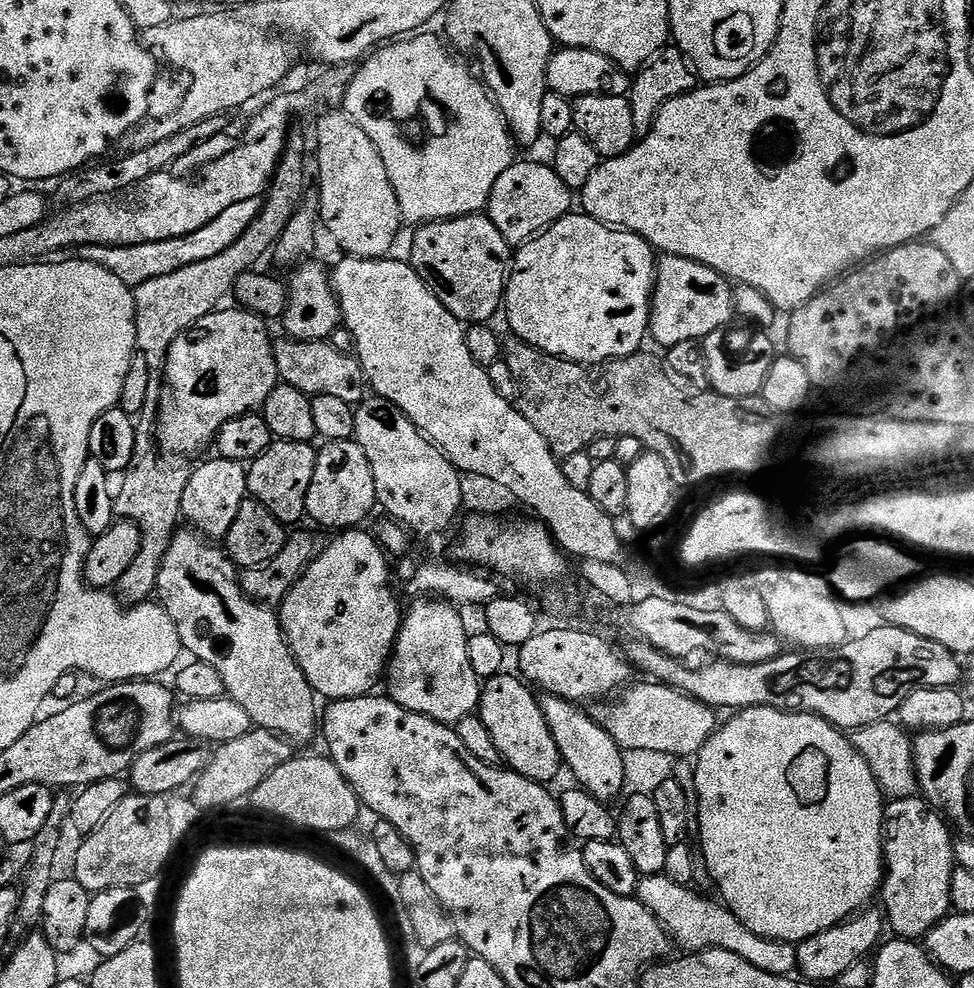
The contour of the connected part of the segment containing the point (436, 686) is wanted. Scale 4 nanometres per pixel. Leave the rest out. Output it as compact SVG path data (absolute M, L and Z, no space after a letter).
M416 598L412 605L407 605L400 622L400 632L396 635L396 646L392 650L392 659L386 669L387 695L406 710L429 716L440 724L454 726L462 718L473 715L480 707L482 681L470 667L468 653L469 629L464 629L464 620L460 617L461 609L439 598Z

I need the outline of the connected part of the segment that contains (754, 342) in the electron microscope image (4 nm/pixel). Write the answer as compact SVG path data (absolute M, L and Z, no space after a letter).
M729 326L714 330L714 334L710 334L702 342L706 384L719 396L729 396L730 398L754 396L762 390L766 374L774 359L772 340L764 333L767 331L757 330L752 326L736 327Z

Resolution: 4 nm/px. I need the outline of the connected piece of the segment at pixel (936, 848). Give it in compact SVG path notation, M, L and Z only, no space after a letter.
M919 795L889 801L885 805L884 860L885 876L881 884L880 900L884 902L884 914L889 929L903 940L919 941L936 924L941 923L953 911L950 898L950 882L958 867L954 836L948 833L945 817Z

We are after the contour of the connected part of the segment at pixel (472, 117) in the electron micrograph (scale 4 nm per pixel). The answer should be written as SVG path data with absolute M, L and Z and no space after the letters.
M424 30L419 34L412 34L407 38L400 38L395 42L388 42L377 47L357 67L354 78L344 95L342 105L343 111L348 112L350 118L354 118L354 122L358 122L358 126L362 126L362 130L366 130L366 134L370 134L374 146L378 146L378 150L384 155L386 174L390 174L390 182L398 194L400 215L407 223L409 220L412 226L427 224L430 220L452 220L455 216L474 216L483 213L488 207L490 190L494 190L494 182L498 182L498 178L502 178L502 174L506 174L508 167L517 159L515 152L517 149L514 147L512 132L508 129L508 124L504 121L500 109L497 108L495 99L483 83L477 79L474 72L474 77L472 77L472 72L466 65L456 64L455 58L457 59L457 57L443 43L441 44L428 33L428 30Z

